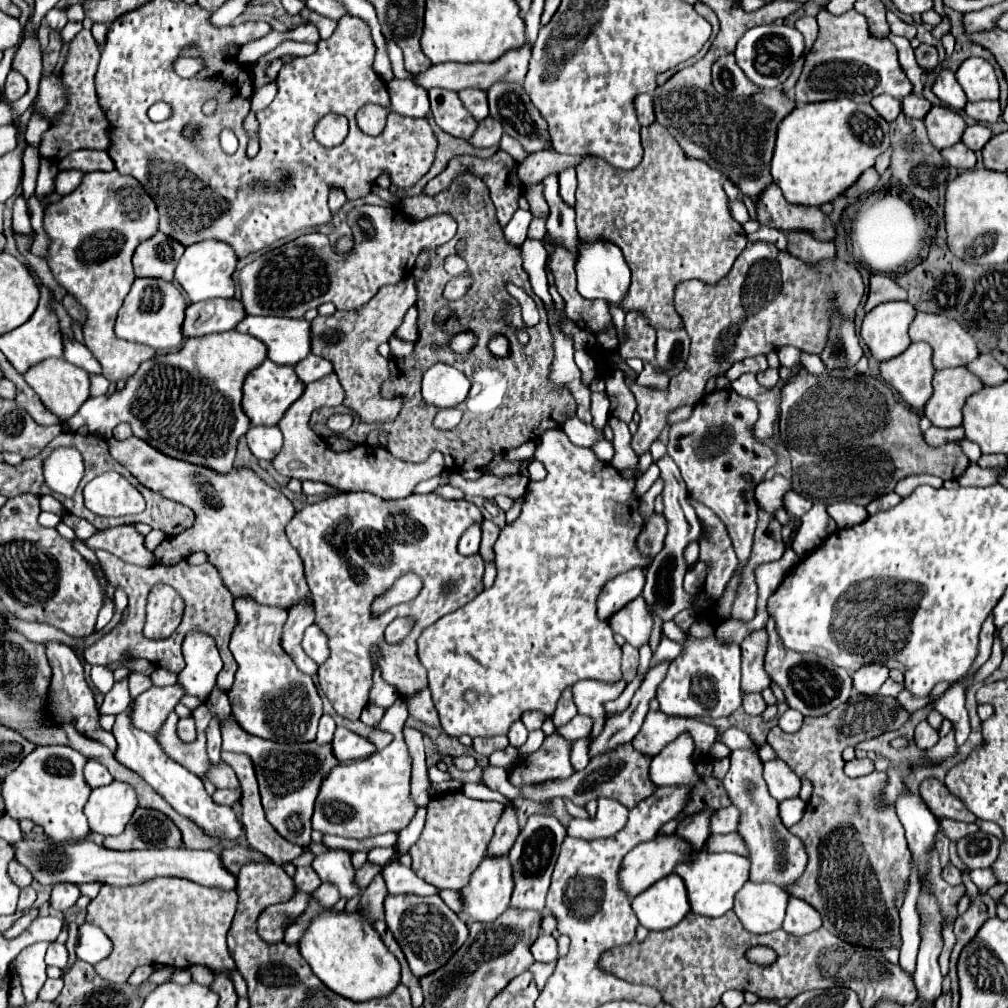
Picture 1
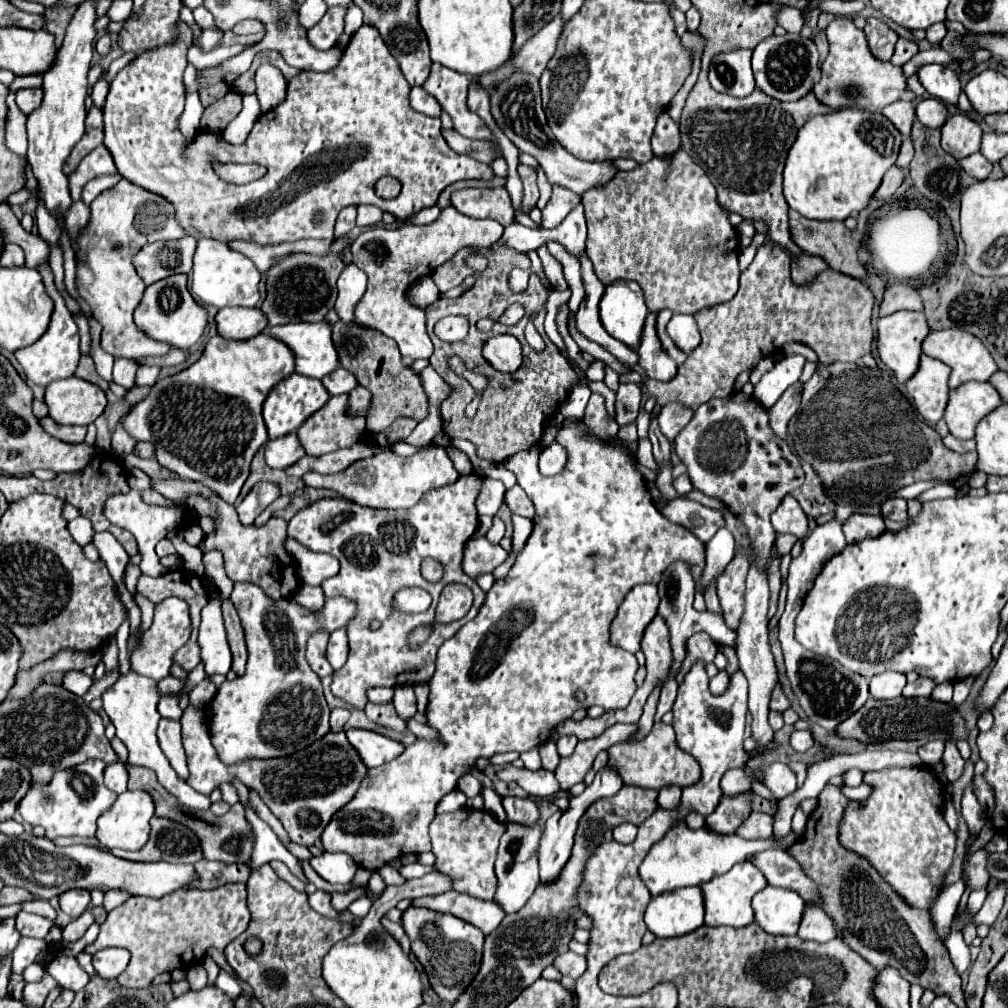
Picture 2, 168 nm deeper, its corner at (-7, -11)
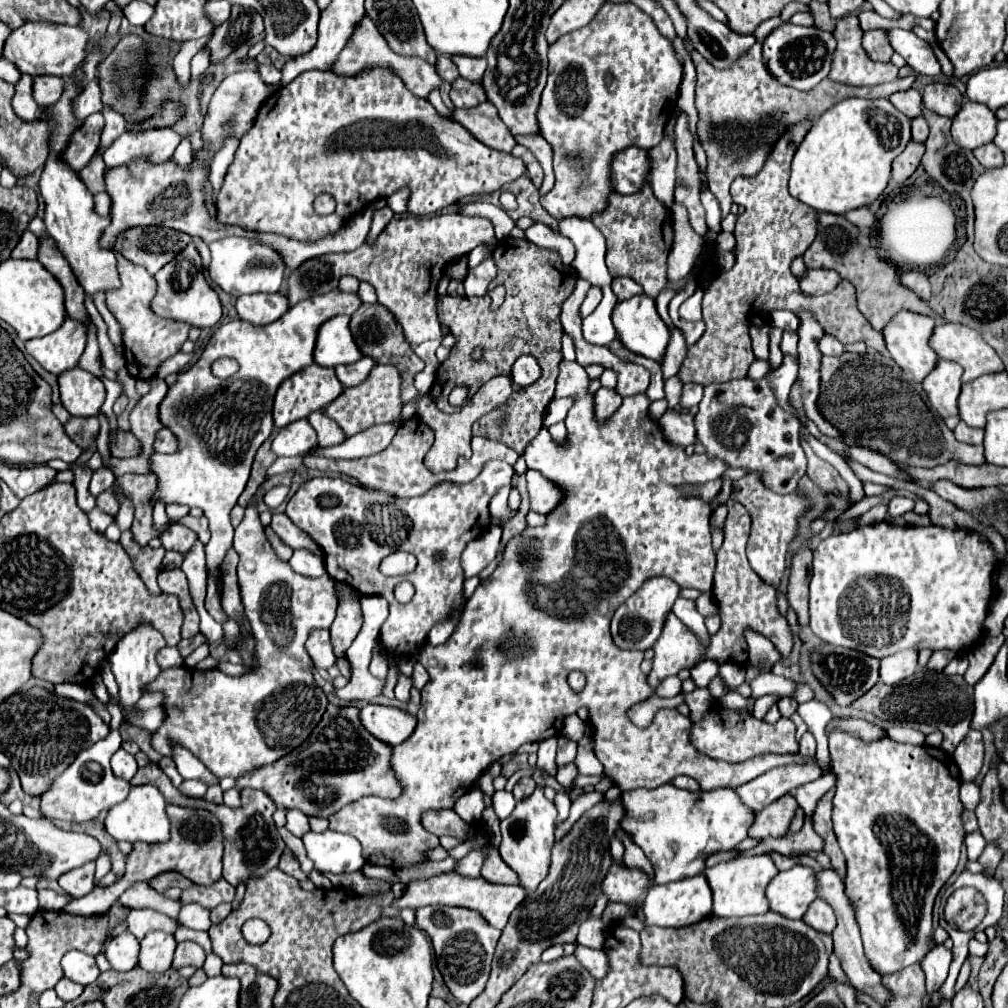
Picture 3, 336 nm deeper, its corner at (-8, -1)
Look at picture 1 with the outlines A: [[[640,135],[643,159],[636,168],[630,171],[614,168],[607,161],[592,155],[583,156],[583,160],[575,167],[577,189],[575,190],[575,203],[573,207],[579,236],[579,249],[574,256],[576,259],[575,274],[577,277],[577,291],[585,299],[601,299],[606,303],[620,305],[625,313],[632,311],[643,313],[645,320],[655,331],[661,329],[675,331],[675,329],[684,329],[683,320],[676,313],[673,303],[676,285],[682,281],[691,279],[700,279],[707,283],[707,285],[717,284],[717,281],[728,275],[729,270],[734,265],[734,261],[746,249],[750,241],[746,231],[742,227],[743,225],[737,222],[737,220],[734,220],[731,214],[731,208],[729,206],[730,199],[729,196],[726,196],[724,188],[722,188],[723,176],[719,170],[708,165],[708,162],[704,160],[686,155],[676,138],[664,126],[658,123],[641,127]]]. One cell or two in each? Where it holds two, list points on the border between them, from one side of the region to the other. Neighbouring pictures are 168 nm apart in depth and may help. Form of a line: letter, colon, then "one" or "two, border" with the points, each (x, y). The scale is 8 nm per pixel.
A: two, border (579, 239), (601, 237), (610, 240), (621, 252), (630, 270), (630, 284), (620, 304)

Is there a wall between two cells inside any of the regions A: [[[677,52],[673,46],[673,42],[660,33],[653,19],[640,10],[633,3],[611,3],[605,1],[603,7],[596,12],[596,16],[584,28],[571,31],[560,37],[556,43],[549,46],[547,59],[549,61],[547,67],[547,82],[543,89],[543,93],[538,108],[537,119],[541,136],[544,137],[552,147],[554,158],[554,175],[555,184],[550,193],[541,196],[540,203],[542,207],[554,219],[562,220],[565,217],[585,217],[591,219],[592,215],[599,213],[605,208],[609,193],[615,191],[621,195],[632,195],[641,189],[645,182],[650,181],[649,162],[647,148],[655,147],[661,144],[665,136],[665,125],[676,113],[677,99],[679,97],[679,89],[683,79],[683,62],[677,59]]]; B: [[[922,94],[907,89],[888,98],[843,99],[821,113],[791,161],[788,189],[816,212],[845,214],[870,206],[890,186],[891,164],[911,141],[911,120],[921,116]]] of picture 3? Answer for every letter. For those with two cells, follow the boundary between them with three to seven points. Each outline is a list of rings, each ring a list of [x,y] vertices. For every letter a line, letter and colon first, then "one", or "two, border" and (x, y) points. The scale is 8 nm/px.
A: two, border (645, 149), (633, 145), (626, 146), (611, 158), (608, 167), (608, 181), (614, 190)
B: two, border (886, 98), (899, 110), (911, 119)

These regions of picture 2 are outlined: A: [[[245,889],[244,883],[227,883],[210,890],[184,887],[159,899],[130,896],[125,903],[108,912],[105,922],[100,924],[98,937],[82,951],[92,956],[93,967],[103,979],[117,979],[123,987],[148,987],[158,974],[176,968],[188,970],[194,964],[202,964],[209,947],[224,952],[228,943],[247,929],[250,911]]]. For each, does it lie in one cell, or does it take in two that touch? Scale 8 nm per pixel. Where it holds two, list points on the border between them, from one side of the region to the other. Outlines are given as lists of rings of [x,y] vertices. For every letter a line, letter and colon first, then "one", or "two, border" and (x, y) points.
A: two, border (92, 956), (100, 948), (109, 946), (125, 948), (129, 952), (130, 959), (117, 978)

